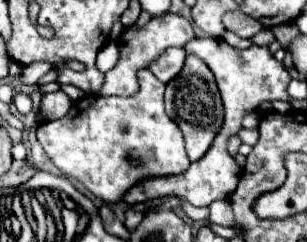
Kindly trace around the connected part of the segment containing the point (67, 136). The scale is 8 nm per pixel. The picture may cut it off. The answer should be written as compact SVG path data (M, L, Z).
M148 69L138 71L140 91L132 97L84 97L80 99L71 113L56 121L46 121L36 129L38 141L44 147L52 163L68 177L78 179L84 187L104 201L120 201L122 195L136 183L148 177L162 177L184 173L190 159L184 151L184 137L176 123L165 113L164 92L166 85L158 81Z

